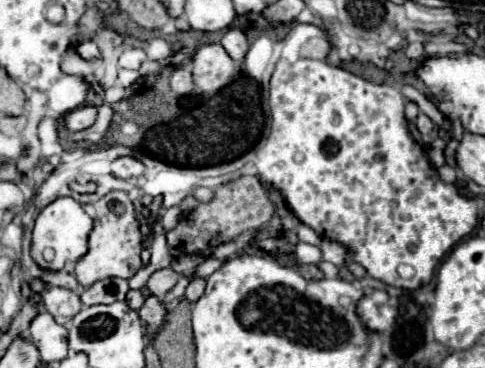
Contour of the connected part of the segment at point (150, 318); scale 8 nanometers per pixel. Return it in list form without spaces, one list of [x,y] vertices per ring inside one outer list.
[[[148,295],[146,297],[146,303],[142,305],[142,309],[138,311],[140,319],[146,323],[148,331],[160,331],[160,325],[164,321],[164,315],[166,315],[166,307],[160,303],[158,297],[154,295]]]

